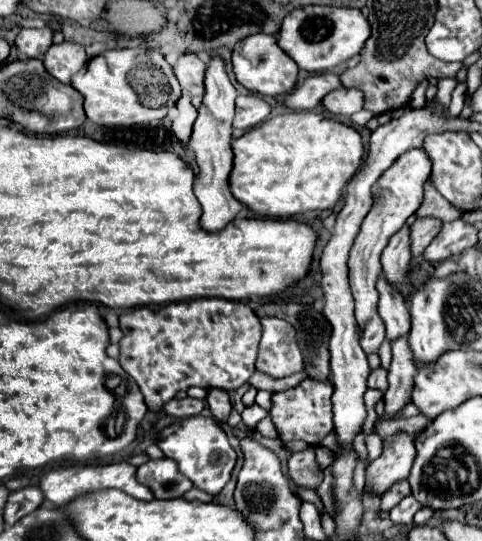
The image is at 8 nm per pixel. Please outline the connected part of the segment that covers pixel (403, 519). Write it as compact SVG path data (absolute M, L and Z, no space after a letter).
M409 495L391 509L391 521L395 525L413 525L413 515L417 509L421 509L421 505L413 499L413 495Z

